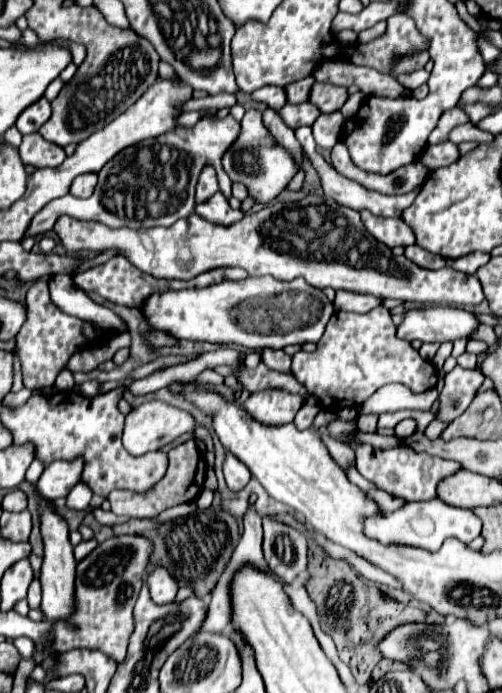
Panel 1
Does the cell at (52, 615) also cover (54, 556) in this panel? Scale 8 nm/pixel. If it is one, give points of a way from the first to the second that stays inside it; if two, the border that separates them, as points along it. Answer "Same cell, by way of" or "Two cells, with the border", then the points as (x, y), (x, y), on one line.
Same cell, by way of (66, 587)

